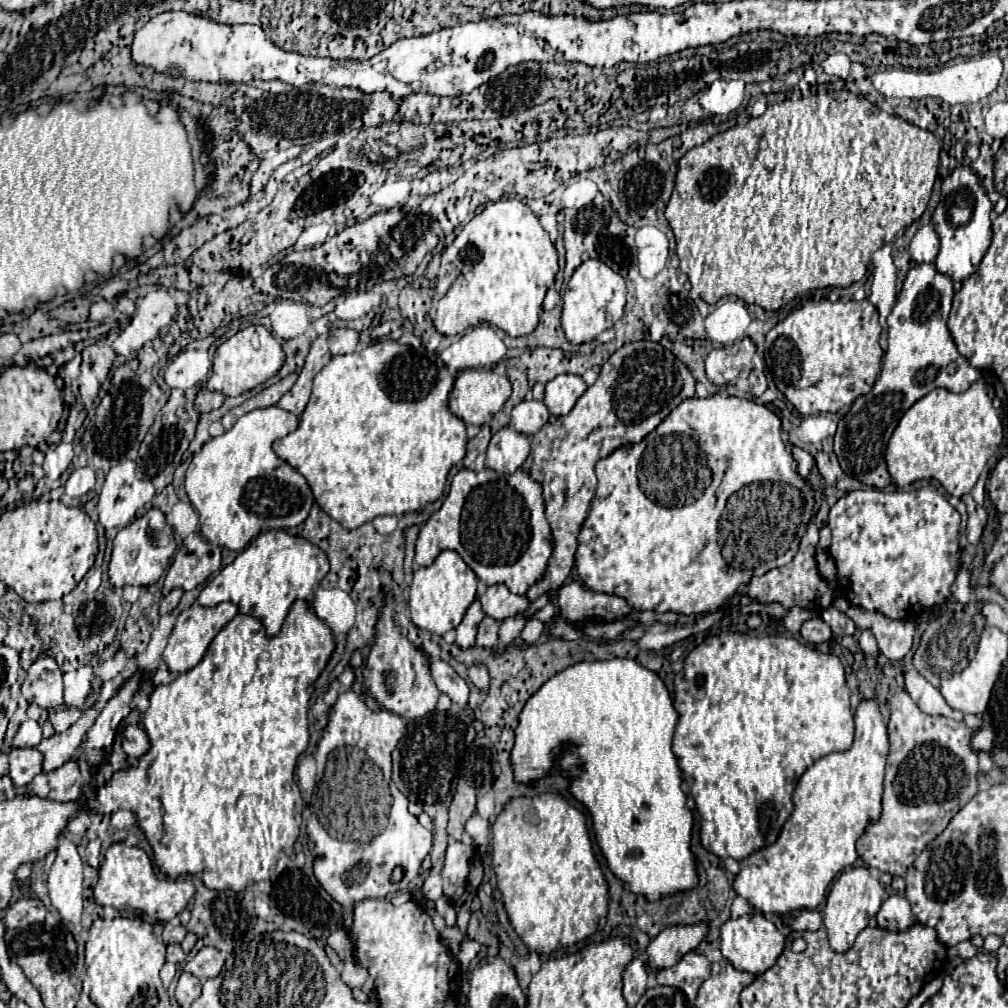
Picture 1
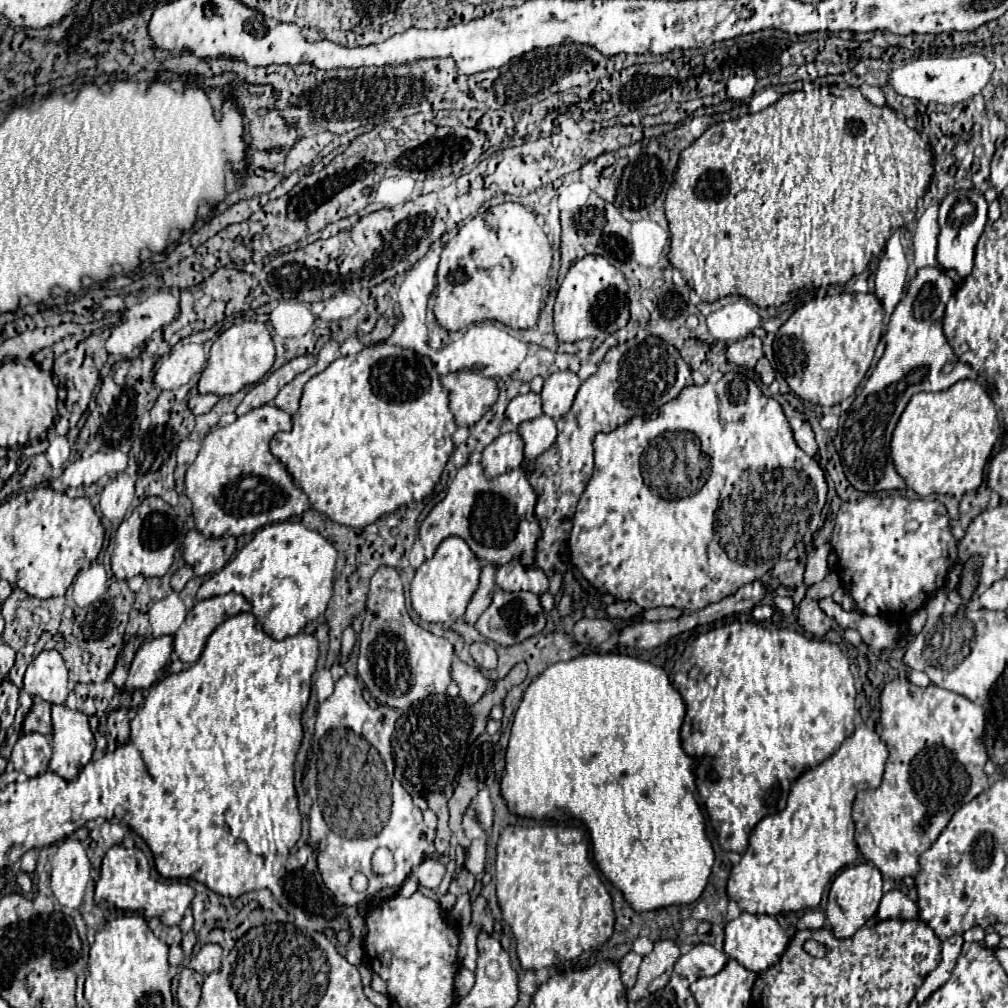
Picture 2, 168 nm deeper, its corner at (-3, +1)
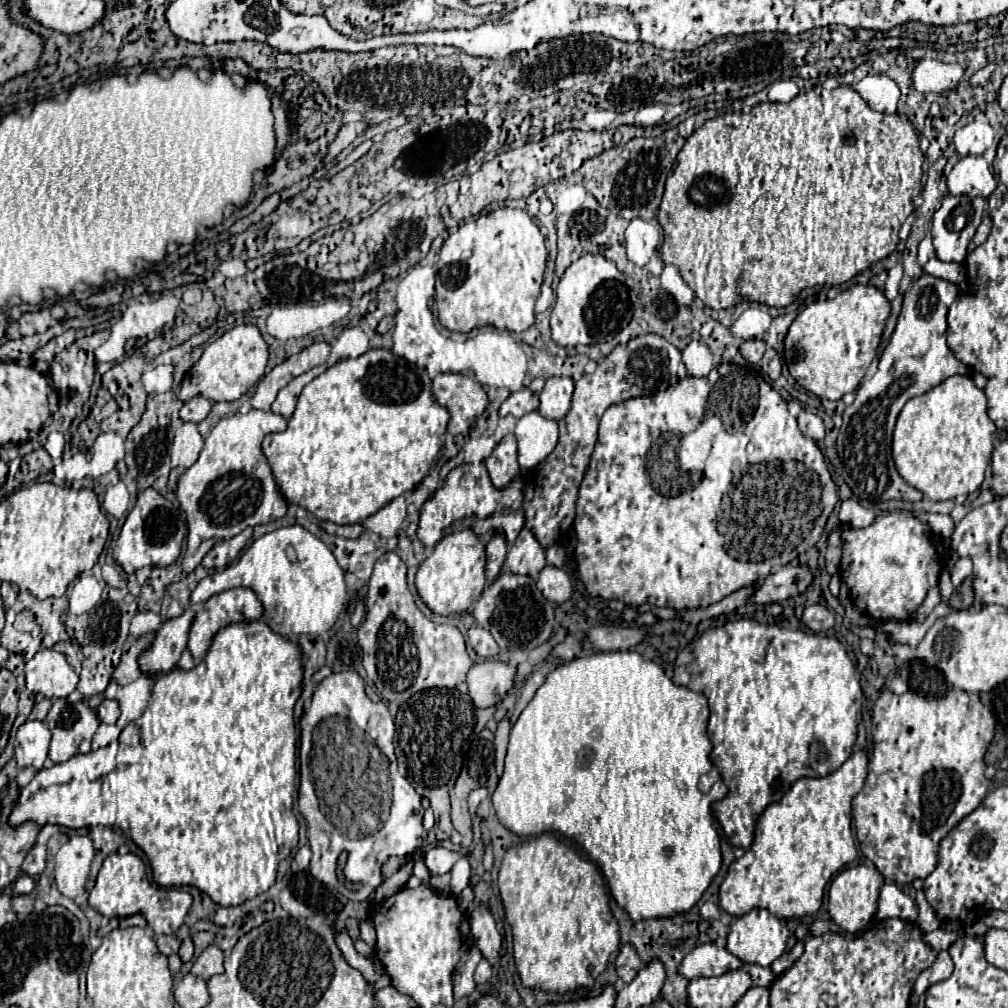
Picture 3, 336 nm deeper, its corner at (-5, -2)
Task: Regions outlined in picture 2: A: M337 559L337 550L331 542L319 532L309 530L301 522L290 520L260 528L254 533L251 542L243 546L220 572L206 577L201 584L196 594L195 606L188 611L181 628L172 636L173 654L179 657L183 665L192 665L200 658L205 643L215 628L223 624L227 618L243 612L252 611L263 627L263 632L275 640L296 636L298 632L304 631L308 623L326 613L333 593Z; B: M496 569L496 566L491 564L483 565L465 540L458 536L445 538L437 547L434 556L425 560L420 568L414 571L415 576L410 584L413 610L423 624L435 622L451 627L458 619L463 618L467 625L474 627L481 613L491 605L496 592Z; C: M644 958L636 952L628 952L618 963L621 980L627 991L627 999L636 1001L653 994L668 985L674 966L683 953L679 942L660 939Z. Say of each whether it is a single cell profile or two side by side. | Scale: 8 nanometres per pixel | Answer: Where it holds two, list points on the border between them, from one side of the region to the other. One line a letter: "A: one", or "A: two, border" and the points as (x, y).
A: two, border (196, 601), (235, 591), (246, 600), (252, 610)
B: two, border (483, 565), (479, 575), (478, 586), (466, 606), (463, 617)
C: two, border (643, 958), (638, 967), (636, 981), (628, 989)

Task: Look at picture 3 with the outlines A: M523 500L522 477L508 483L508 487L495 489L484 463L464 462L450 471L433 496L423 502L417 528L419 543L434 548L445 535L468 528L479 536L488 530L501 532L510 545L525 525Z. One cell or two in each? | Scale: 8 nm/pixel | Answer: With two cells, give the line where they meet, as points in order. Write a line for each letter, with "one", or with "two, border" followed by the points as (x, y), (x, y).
A: one

